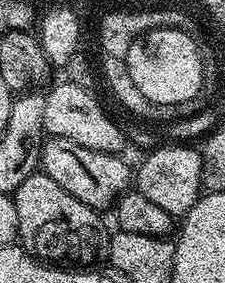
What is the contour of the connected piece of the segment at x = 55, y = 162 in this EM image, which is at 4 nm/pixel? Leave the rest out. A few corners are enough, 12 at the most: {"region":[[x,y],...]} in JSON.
{"region":[[50,138],[40,170],[75,201],[104,212],[130,190],[131,167]]}

